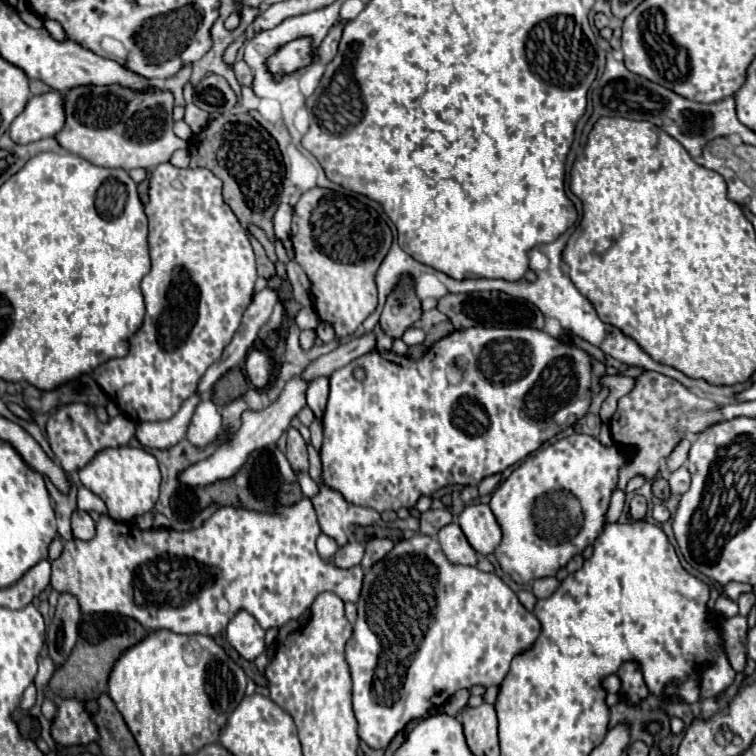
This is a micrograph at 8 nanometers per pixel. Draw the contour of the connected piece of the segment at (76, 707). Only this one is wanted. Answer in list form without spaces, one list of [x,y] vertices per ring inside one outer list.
[[[62,700],[52,722],[52,736],[58,744],[90,744],[98,740],[96,726],[84,710],[82,702]]]

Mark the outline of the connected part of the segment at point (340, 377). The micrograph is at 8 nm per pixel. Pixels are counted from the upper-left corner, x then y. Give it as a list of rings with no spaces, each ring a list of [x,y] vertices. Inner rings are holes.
[[[472,326],[472,328],[466,328],[466,330],[454,330],[454,332],[450,332],[448,336],[440,338],[432,348],[428,348],[428,352],[426,352],[420,360],[412,360],[412,358],[406,358],[406,356],[398,356],[398,354],[394,354],[394,352],[376,352],[376,350],[374,350],[372,354],[364,354],[364,358],[356,358],[356,362],[350,362],[348,366],[336,370],[336,372],[330,376],[330,398],[328,398],[328,406],[326,406],[326,410],[324,410],[324,418],[322,418],[322,426],[324,426],[324,442],[322,442],[322,452],[320,452],[320,458],[322,458],[322,482],[324,482],[326,486],[332,486],[334,490],[340,490],[340,494],[344,494],[344,498],[348,498],[348,502],[352,502],[352,504],[356,504],[356,506],[372,508],[372,510],[376,510],[376,512],[400,510],[402,506],[404,506],[404,508],[414,508],[420,496],[432,496],[436,490],[440,490],[440,488],[444,488],[444,486],[452,486],[452,484],[478,486],[482,478],[492,476],[492,474],[502,474],[506,468],[510,468],[510,466],[514,466],[516,462],[524,460],[528,454],[532,454],[534,450],[538,450],[544,442],[548,442],[554,434],[558,434],[558,432],[570,428],[576,420],[580,420],[580,418],[588,412],[590,400],[592,400],[592,396],[590,396],[590,370],[592,370],[592,358],[590,358],[588,352],[576,348],[574,344],[566,344],[566,342],[562,342],[562,340],[558,340],[558,338],[554,338],[554,336],[550,336],[550,334],[546,334],[544,330],[536,330],[536,328],[484,328],[484,326]],[[358,366],[362,366],[362,368],[364,368],[364,374],[366,374],[362,380],[356,380],[356,378],[354,378],[354,368],[358,368]],[[448,374],[460,374],[460,380],[454,382],[454,384],[450,384],[450,382],[448,382]]]

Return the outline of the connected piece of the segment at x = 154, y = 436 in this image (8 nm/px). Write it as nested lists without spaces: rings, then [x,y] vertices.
[[[194,392],[170,420],[138,424],[136,438],[146,448],[170,448],[170,446],[178,444],[186,436],[186,428],[190,424],[194,408],[198,406],[200,400],[202,400],[202,396],[198,392]]]

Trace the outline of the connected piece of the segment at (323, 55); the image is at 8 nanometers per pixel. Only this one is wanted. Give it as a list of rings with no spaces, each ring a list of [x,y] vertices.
[[[338,22],[336,26],[332,26],[332,30],[328,32],[328,36],[320,44],[320,48],[318,48],[318,62],[320,64],[328,64],[336,56],[340,34],[342,34],[342,26],[344,26],[344,22]]]

